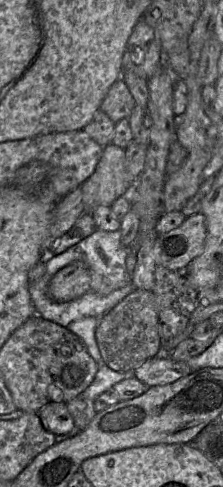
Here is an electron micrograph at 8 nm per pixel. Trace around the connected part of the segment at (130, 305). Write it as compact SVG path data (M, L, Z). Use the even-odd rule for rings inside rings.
M140 288L132 289L100 318L95 337L104 364L114 371L133 371L148 359L161 355L163 341L154 294Z

